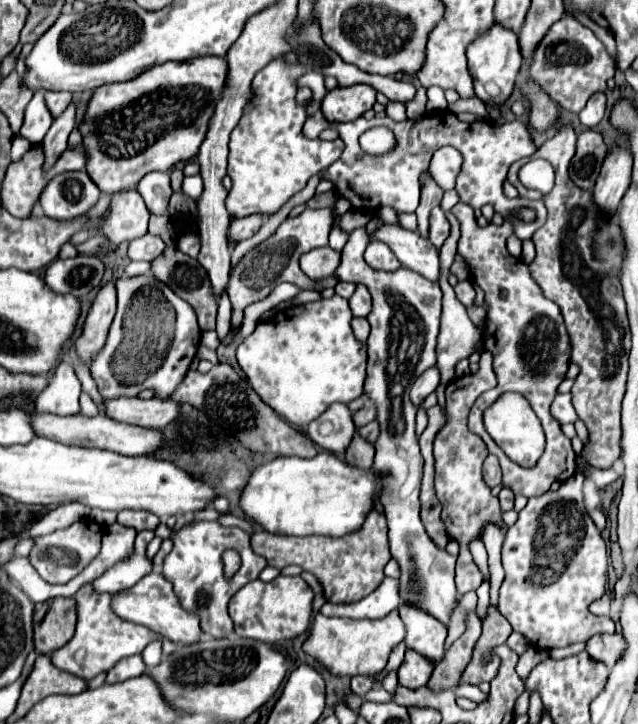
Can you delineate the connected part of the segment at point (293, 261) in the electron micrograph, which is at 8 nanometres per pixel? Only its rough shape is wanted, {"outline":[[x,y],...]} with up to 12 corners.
{"outline":[[306,208],[232,268],[232,334],[244,308],[282,282],[334,288],[336,276],[310,280],[298,264],[328,246],[334,212]]}

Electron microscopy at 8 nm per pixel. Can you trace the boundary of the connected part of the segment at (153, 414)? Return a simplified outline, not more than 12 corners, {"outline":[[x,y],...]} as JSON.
{"outline":[[138,396],[104,400],[104,416],[144,428],[178,418],[174,400]]}

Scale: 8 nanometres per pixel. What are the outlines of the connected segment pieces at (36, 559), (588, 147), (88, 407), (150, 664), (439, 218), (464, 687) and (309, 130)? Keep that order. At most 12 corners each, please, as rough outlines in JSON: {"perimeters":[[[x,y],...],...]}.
{"perimeters":[[[92,518],[36,536],[28,560],[66,584],[100,552]],[[594,130],[578,136],[570,180],[592,190],[608,148]],[[82,392],[79,399],[81,413],[96,416],[99,413],[91,397]],[[160,642],[144,648],[142,658],[150,672],[162,658]],[[434,208],[430,216],[430,242],[440,246],[450,234],[444,212]],[[462,684],[454,688],[456,696],[484,702],[488,698],[478,686]],[[318,110],[304,124],[306,136],[318,136],[328,120]]]}

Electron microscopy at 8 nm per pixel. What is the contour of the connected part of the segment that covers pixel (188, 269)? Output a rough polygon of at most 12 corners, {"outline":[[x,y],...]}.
{"outline":[[176,248],[150,274],[186,300],[200,330],[214,330],[218,302],[200,264]]}

